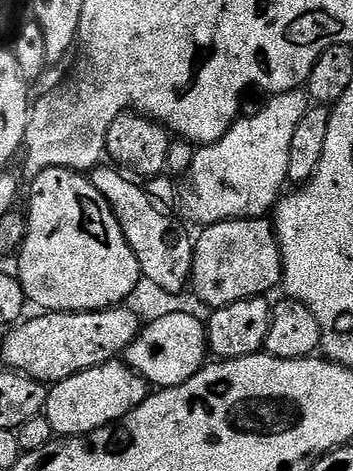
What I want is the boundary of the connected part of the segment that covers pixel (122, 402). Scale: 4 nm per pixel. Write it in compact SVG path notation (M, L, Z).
M124 361L104 362L56 383L46 393L43 416L51 424L54 435L90 434L128 416L136 406L143 404L150 393L149 383L140 378L130 366L125 365Z

